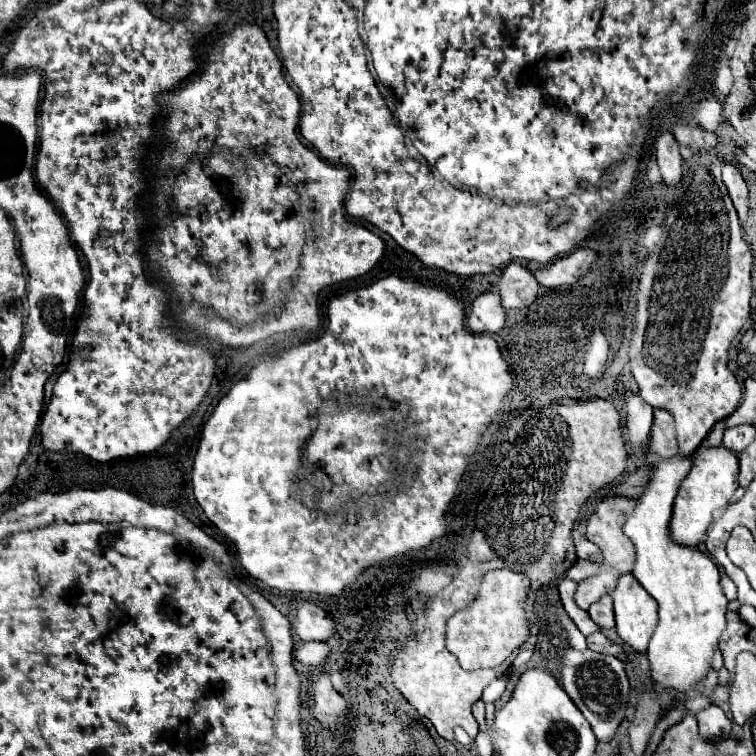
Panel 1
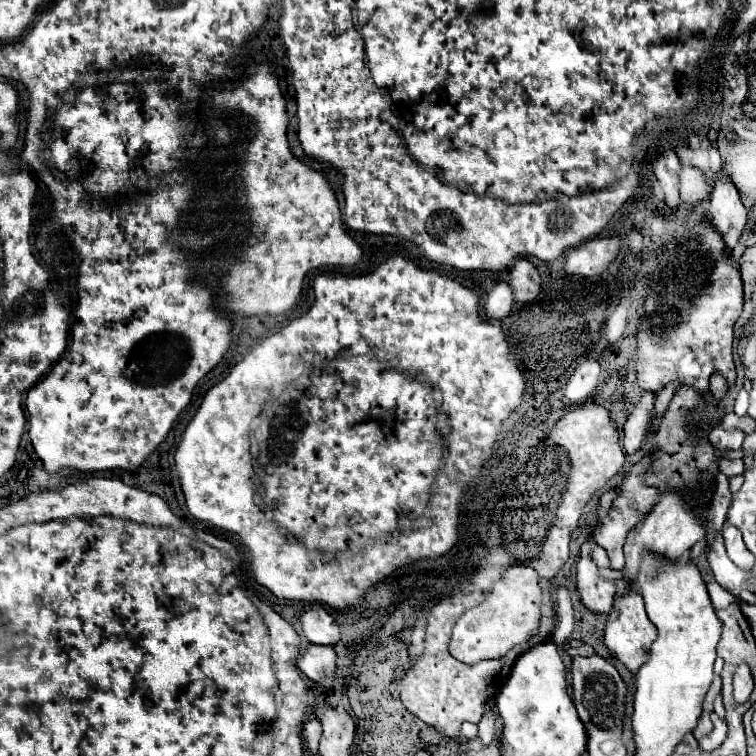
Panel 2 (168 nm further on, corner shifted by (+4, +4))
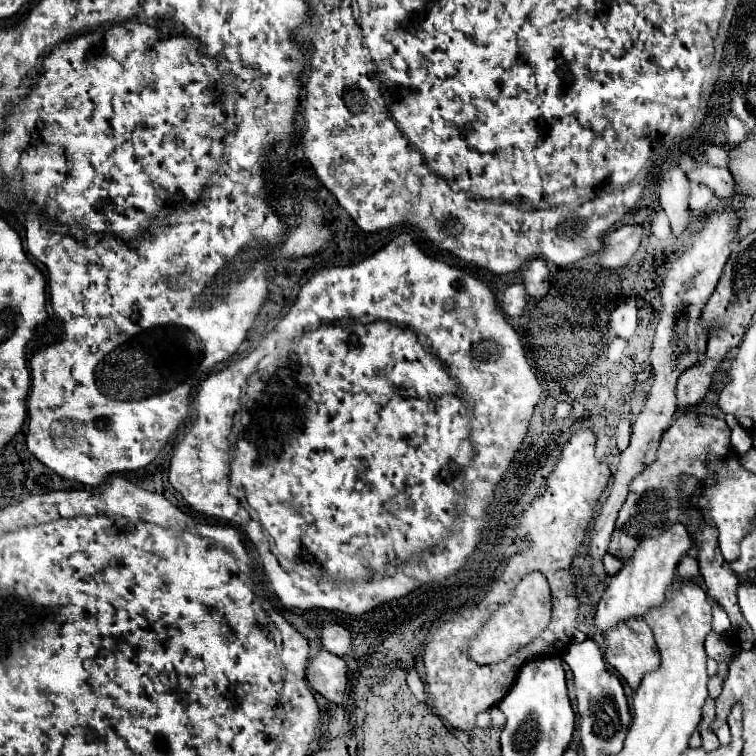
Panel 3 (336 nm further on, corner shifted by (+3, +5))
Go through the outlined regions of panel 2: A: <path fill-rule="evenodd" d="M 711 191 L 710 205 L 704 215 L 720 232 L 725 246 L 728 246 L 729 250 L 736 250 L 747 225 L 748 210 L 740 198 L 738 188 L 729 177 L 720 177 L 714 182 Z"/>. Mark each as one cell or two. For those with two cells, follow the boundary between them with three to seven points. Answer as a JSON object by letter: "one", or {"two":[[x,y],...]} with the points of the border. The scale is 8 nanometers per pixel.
{"A":"one"}

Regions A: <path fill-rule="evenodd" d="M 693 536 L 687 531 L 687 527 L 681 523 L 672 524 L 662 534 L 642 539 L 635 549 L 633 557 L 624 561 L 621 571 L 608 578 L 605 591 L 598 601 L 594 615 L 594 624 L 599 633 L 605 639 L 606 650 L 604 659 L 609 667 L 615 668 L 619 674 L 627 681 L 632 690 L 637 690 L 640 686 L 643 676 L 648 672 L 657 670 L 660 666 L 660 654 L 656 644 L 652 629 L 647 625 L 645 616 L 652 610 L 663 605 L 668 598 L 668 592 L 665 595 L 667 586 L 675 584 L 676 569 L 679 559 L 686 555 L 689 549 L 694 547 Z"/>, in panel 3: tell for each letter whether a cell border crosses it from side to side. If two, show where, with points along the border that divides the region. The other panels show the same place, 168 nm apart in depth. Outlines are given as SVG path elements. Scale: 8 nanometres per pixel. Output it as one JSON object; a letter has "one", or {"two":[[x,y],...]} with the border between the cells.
{"A":{"two":[[643,617],[632,617],[622,621],[603,636]]}}

